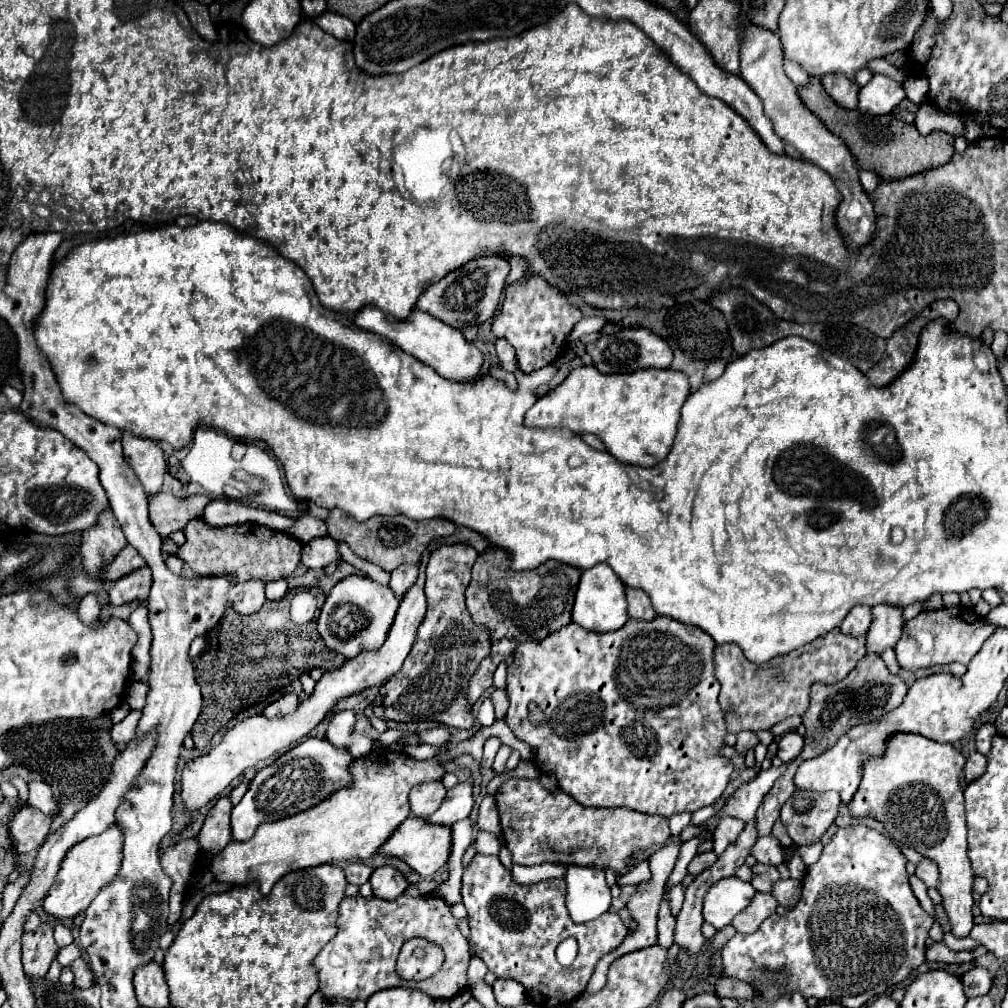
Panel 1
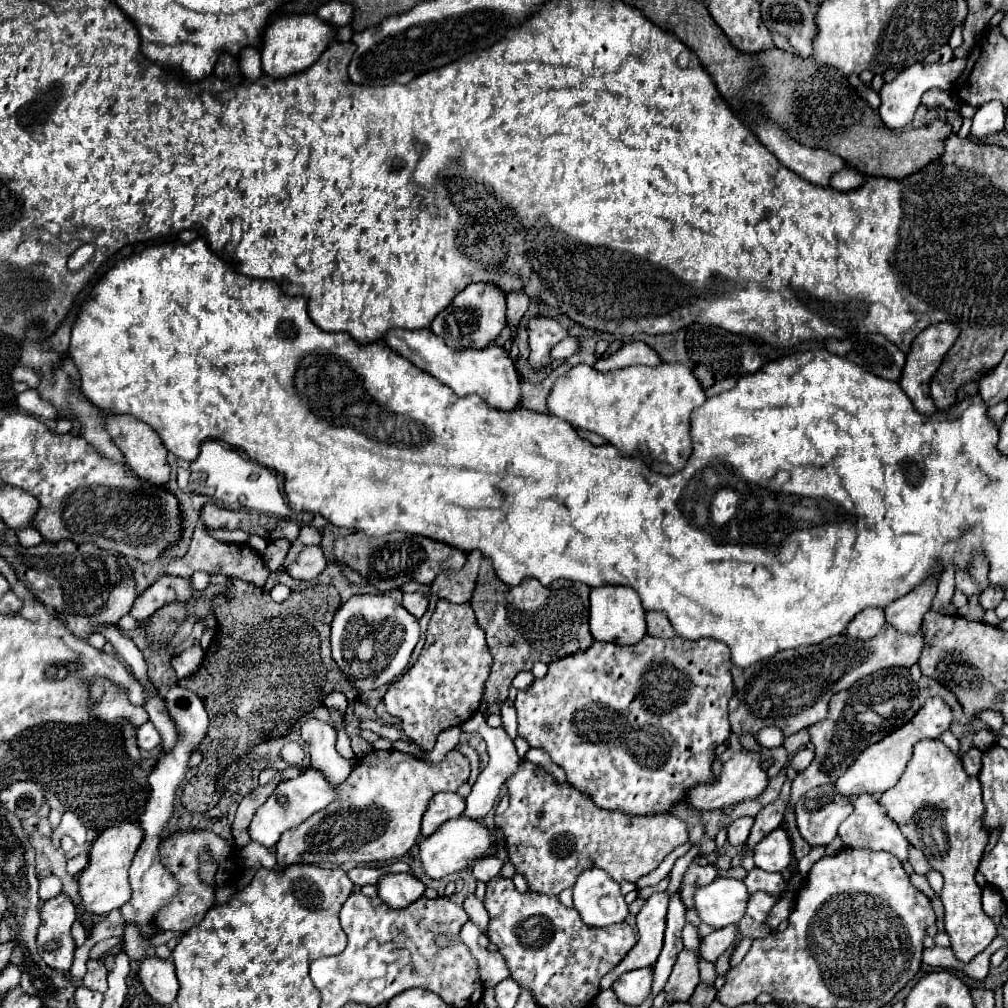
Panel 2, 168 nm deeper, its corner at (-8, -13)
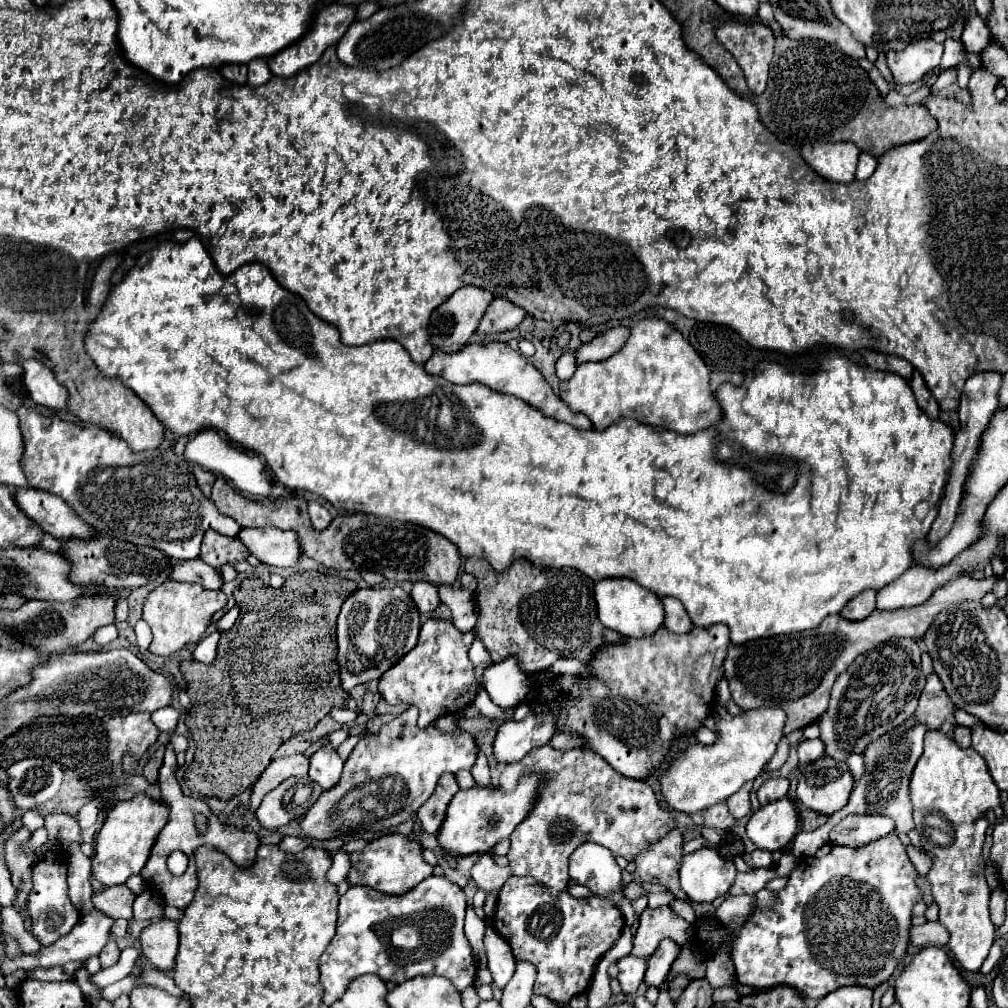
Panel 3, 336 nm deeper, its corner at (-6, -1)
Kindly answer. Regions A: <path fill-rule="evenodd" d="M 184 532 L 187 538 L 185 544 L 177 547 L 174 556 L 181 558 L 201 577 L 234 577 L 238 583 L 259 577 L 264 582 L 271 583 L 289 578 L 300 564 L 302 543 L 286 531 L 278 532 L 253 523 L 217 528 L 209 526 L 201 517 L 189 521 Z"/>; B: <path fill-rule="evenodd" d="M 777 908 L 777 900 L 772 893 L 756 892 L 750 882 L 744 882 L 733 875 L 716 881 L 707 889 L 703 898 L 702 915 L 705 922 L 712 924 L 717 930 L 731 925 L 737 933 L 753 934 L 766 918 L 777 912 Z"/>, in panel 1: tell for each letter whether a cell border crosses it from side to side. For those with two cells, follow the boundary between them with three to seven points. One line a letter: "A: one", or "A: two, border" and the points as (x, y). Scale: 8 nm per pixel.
A: one
B: two, border (756, 892), (751, 897), (749, 903), (730, 922), (731, 924)

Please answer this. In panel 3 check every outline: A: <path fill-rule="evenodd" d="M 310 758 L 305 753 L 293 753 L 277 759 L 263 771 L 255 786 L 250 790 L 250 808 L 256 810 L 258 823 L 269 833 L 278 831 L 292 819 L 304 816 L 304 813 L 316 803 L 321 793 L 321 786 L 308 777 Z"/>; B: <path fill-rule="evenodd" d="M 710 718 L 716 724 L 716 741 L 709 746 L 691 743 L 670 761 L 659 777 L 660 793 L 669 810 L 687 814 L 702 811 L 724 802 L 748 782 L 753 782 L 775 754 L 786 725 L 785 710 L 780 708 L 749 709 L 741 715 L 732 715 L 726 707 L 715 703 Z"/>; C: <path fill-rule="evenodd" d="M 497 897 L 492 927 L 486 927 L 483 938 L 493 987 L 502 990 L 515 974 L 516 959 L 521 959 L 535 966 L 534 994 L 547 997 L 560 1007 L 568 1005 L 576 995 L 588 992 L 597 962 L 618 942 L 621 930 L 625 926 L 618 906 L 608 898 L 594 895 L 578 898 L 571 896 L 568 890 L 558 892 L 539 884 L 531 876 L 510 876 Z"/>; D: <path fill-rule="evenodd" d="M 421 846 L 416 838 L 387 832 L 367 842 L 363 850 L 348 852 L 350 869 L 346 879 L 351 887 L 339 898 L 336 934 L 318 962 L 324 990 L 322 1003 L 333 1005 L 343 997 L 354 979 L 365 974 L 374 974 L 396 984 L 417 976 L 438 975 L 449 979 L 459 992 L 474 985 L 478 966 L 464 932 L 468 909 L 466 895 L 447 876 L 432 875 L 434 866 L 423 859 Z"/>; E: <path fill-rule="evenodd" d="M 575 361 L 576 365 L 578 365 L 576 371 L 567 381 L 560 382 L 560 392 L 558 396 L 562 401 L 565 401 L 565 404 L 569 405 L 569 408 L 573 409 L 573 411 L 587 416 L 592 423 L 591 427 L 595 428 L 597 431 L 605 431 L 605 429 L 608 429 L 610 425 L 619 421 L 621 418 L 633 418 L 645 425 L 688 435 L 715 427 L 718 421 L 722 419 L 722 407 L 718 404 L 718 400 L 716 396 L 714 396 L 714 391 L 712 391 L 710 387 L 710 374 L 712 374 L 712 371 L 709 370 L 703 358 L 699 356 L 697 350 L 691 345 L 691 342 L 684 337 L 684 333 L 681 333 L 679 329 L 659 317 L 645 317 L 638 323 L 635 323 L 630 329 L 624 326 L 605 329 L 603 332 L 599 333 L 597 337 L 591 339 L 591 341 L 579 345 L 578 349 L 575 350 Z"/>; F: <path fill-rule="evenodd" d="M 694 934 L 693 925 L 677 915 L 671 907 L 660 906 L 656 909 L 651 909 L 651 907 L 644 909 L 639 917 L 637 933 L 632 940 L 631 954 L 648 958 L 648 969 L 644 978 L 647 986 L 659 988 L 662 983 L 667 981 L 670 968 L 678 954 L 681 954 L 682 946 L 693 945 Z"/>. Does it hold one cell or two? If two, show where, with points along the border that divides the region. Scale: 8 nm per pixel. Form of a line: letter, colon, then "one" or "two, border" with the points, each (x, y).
A: two, border (307, 776), (291, 776), (286, 778), (273, 788), (255, 809)
B: one
C: two, border (492, 927), (506, 940), (516, 958)
D: two, border (431, 874), (402, 894), (385, 894), (365, 885), (351, 886)
E: two, border (630, 329), (625, 342), (610, 356), (603, 360), (583, 362), (578, 366)
F: two, border (682, 945), (672, 938), (664, 938), (647, 957)

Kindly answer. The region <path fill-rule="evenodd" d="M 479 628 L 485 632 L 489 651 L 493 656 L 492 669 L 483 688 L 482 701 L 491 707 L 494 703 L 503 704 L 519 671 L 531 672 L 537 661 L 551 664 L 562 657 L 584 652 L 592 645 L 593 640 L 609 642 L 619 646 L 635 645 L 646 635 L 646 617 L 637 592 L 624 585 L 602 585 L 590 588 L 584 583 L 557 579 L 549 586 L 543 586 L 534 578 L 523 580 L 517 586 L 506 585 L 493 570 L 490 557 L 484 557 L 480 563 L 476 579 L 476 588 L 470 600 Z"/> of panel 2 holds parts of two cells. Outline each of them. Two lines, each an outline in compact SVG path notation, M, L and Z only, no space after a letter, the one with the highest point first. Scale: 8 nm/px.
M490 557L481 560L470 603L493 656L492 669L482 695L487 708L506 701L512 680L519 671L531 672L537 661L551 664L562 657L584 652L592 645L590 591L591 588L584 583L568 579L557 579L549 586L541 585L534 578L525 579L517 586L506 585L494 572Z
M602 585L602 587L591 588L589 627L594 640L619 646L635 645L647 632L645 612L646 609L632 587Z

